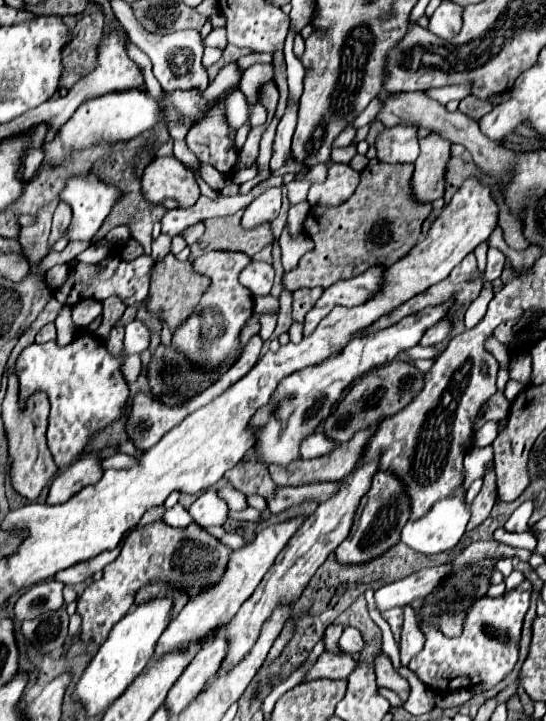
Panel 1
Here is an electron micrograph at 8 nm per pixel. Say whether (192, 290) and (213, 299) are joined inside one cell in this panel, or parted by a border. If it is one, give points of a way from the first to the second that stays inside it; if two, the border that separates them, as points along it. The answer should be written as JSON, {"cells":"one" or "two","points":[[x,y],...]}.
{"cells":"two","points":[[173,332],[191,317],[204,292],[211,286],[211,278],[197,273],[192,263]]}

